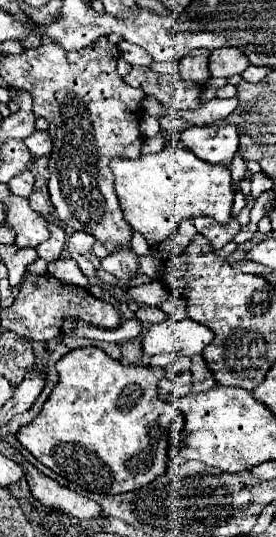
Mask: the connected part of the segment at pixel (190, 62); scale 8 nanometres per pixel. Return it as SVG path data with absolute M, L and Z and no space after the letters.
M193 50L179 62L179 76L187 82L203 86L209 80L209 50Z

